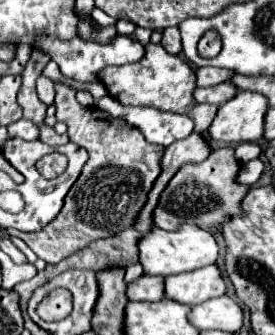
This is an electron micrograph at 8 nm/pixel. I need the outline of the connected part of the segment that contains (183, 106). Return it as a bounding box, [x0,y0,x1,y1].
[101,43,217,133]

